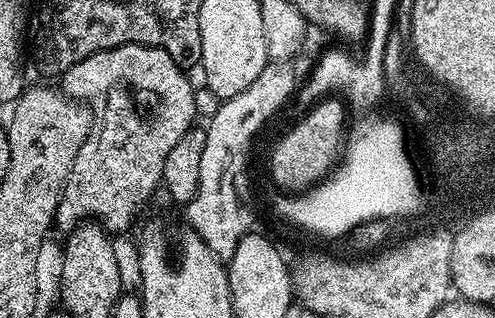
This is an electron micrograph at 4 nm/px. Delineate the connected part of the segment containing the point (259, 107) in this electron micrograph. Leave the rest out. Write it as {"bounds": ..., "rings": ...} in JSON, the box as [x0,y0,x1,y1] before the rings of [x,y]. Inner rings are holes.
{"bounds":[187,63,292,263],"rings":[[[288,63],[268,64],[262,75],[246,87],[246,91],[238,91],[238,95],[221,100],[218,115],[207,118],[204,129],[206,148],[202,151],[202,168],[198,170],[198,191],[194,199],[187,202],[187,224],[225,263],[232,258],[241,239],[253,228],[252,197],[248,194],[250,185],[245,183],[244,172],[241,172],[249,134],[292,89],[290,69]]]}

